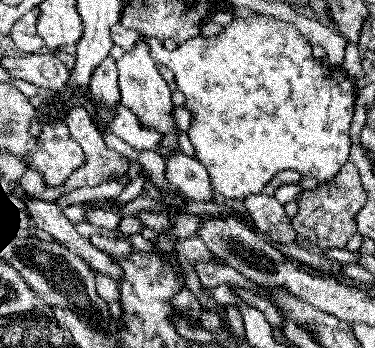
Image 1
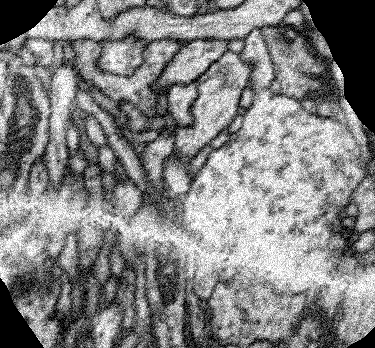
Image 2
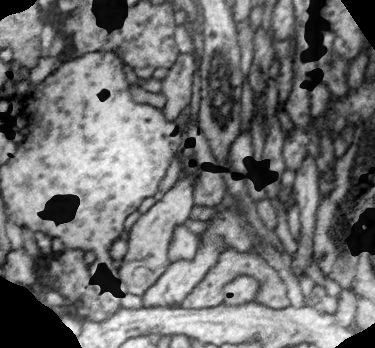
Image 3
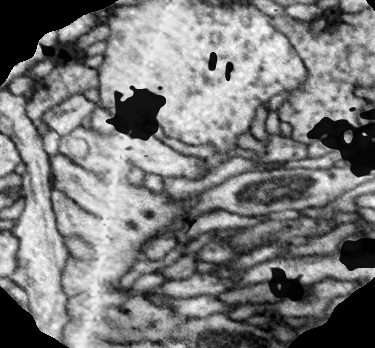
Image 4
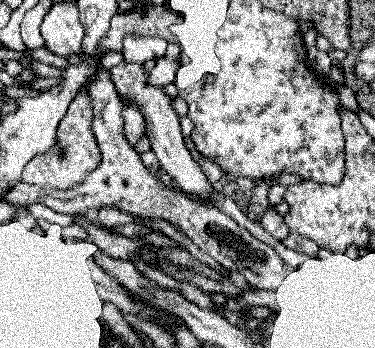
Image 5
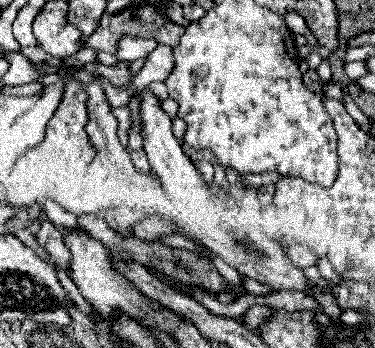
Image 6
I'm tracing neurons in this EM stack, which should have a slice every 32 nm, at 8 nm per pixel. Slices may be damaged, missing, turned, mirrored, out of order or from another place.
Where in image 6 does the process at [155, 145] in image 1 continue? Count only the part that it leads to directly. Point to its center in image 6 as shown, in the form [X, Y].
[124, 115]

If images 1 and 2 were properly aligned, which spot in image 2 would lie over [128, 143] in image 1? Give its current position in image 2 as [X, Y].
[169, 106]

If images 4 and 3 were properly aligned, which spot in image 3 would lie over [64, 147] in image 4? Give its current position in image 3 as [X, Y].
[139, 290]

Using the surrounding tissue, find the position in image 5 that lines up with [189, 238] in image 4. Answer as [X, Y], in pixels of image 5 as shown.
[140, 227]

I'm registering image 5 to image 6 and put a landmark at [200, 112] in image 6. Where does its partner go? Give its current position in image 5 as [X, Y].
[208, 114]

